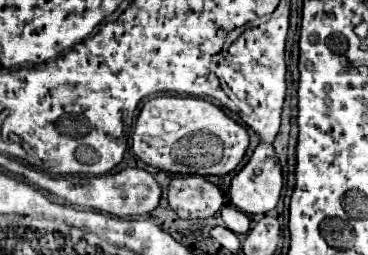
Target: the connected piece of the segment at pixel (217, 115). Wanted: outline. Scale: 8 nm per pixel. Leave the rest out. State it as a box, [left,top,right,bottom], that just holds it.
[132,96,250,176]

